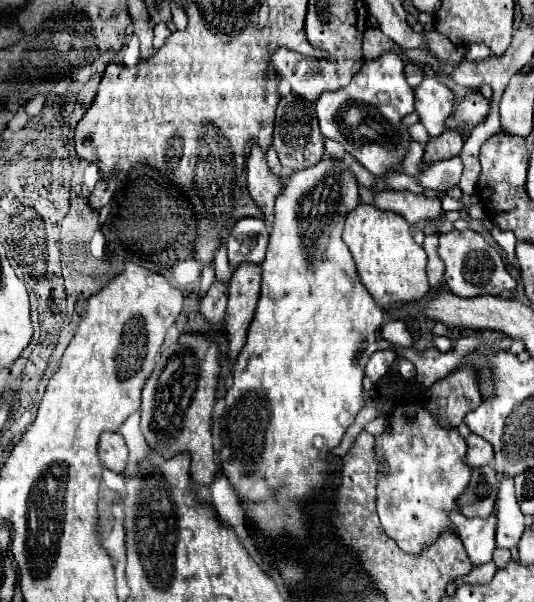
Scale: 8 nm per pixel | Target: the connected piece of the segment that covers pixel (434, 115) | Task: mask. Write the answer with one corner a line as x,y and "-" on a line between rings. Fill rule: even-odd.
425,76
419,88
415,88
415,110
429,136
435,138
445,130
445,120
453,110
453,92
437,78

